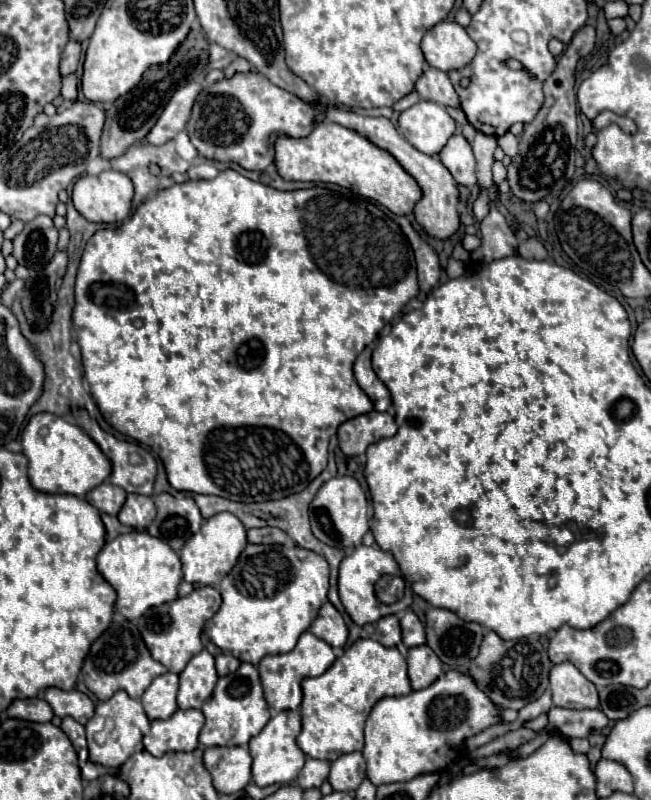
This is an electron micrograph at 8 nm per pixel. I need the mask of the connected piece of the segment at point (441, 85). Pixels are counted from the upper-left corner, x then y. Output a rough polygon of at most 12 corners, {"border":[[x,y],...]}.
{"border":[[426,67],[416,89],[422,99],[460,107],[440,69]]}

